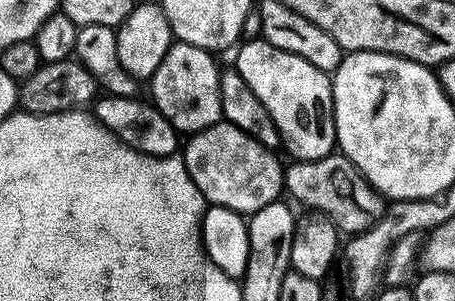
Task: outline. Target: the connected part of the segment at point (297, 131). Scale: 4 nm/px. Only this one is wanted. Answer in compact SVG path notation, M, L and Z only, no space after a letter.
M262 39L243 41L238 49L233 67L241 79L245 79L253 95L261 99L265 111L269 111L282 144L285 149L287 145L288 151L292 153L290 156L300 161L316 161L332 156L337 145L332 78L313 67L313 63L301 59L301 55L281 51L281 47L273 47Z

